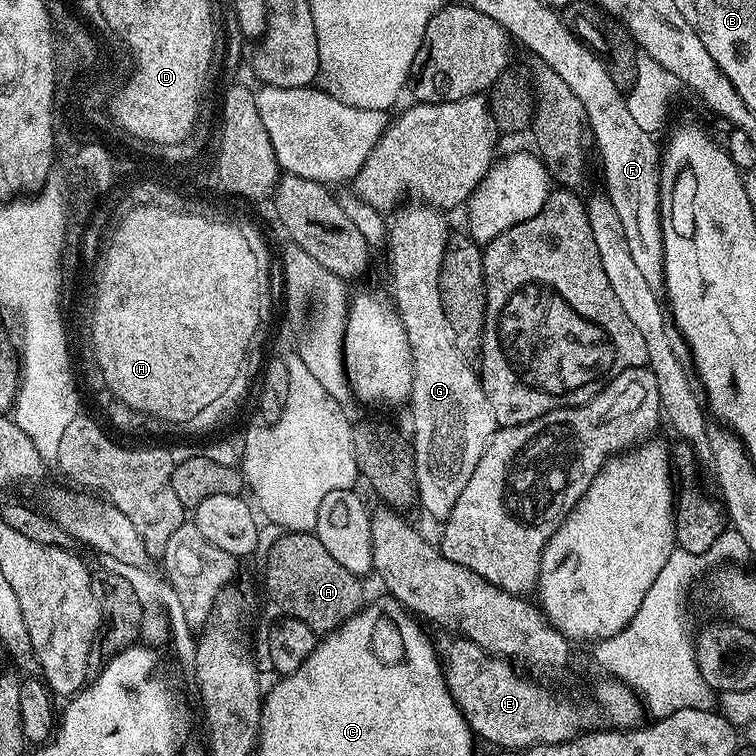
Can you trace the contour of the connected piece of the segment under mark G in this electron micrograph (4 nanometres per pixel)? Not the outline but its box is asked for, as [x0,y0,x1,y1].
[387,202,498,522]

